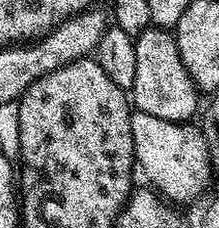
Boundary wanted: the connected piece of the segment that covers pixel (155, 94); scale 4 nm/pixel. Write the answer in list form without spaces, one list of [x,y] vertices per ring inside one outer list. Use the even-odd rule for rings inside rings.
[[[153,26],[135,37],[135,41],[134,82],[130,85],[130,100],[135,111],[152,114],[160,119],[191,121],[196,112],[198,89],[186,65],[182,63],[182,54],[178,54],[175,35],[167,28]]]

